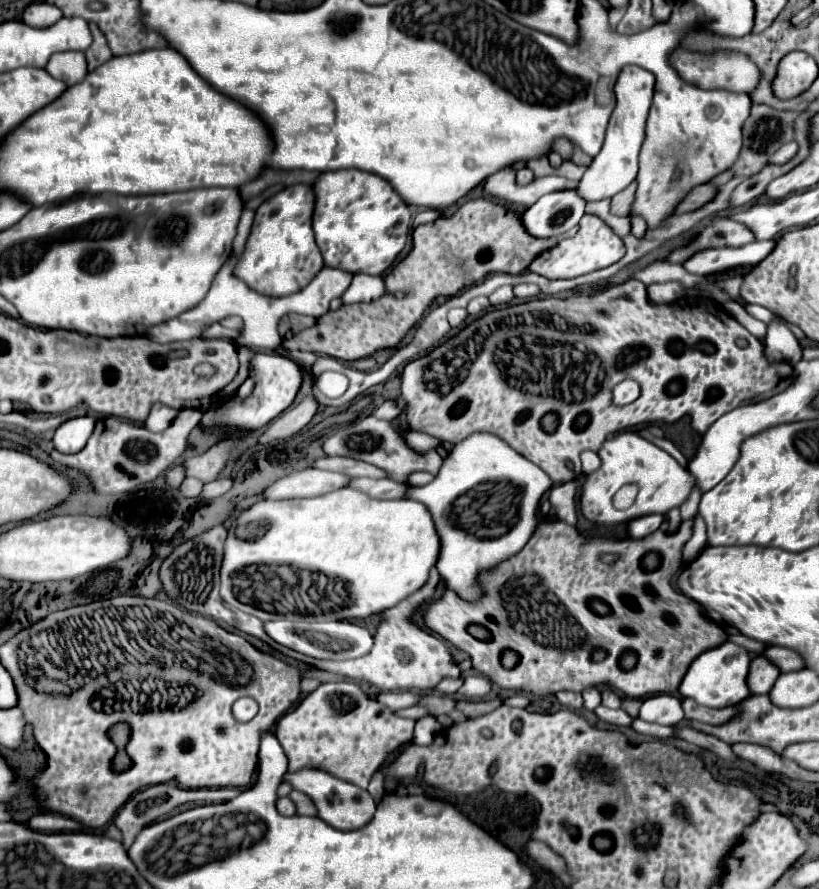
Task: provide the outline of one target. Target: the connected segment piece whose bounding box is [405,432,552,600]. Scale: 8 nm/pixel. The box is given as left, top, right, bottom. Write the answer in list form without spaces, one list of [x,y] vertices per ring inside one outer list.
[[[477,432],[453,448],[453,452],[443,462],[443,470],[439,470],[439,474],[435,476],[435,482],[427,486],[409,486],[405,498],[425,504],[433,516],[435,530],[441,540],[437,570],[445,580],[447,588],[455,590],[465,600],[477,600],[481,596],[481,590],[475,584],[479,572],[497,566],[505,558],[517,554],[527,544],[527,540],[531,538],[531,534],[539,524],[537,518],[539,498],[551,487],[551,479],[539,466],[525,460],[501,438],[487,432]]]

